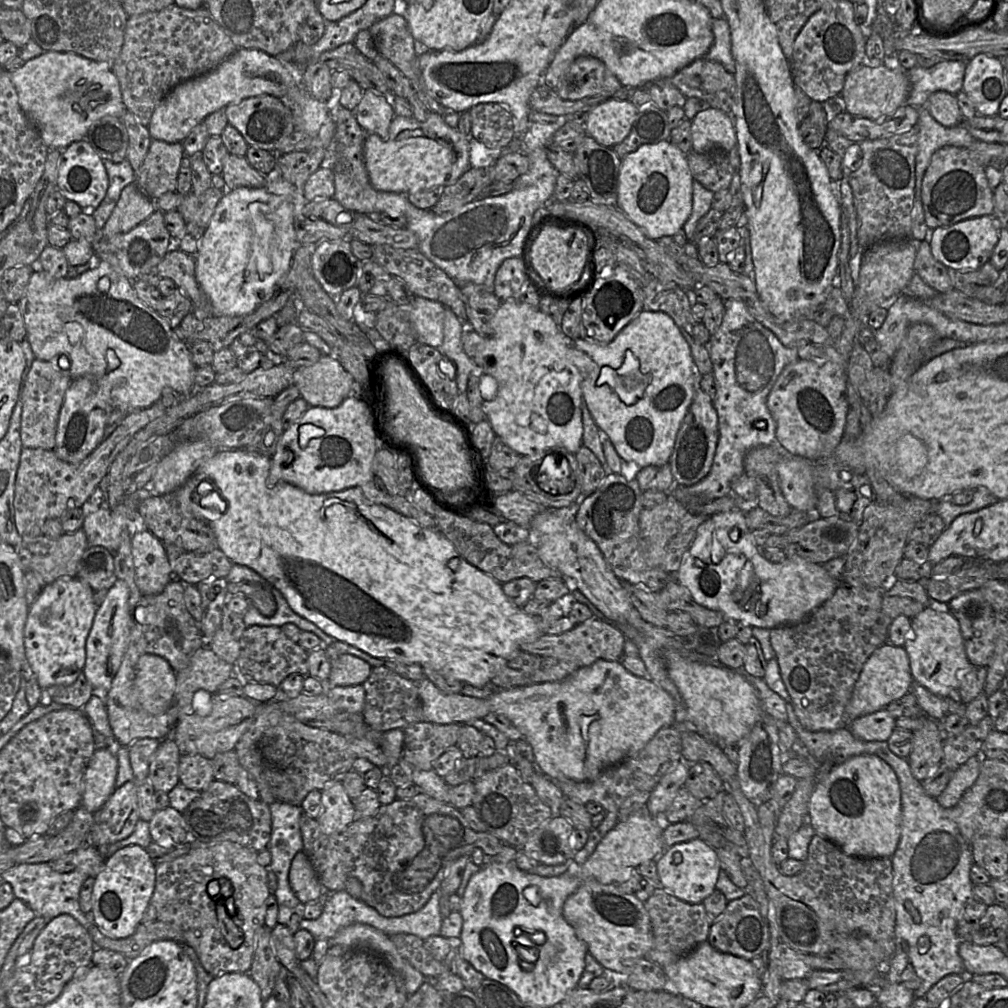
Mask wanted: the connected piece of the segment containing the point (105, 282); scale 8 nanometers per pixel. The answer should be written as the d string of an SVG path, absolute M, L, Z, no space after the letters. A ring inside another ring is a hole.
M106 261L75 278L56 279L34 264L34 271L19 300L18 307L23 316L33 355L43 361L61 355L67 356L71 380L81 377L93 379L105 395L110 396L111 405L124 414L129 414L157 403L165 387L172 388L179 397L193 392L196 366L192 362L190 345L172 329L166 319L139 299L133 282L119 273ZM113 350L120 360L118 368L111 370L106 361L106 351Z

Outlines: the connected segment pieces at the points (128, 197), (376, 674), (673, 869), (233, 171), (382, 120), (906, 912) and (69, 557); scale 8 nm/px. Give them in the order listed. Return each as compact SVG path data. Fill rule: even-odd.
M135 183L127 185L102 229L102 236L127 233L157 210L155 200L144 195Z
M386 666L373 667L370 676L362 684L365 689L365 706L362 715L367 725L384 733L392 729L405 729L422 722L422 703L416 683L393 672Z
M699 838L678 843L658 856L656 869L662 888L689 904L703 903L716 890L720 861L716 851Z
M228 154L223 163L221 176L225 182L226 190L238 187L262 188L269 176L255 170L244 157Z
M375 89L364 90L363 97L355 109L355 117L366 133L387 139L389 126L395 117L394 108L386 97Z
M786 702L786 711L788 723L793 727L798 739L805 745L809 754L813 756L818 764L824 761L841 764L853 756L876 755L889 764L897 775L901 790L902 825L898 847L891 857L892 888L896 909L895 938L901 938L908 943L908 949L903 951L908 956L909 963L915 968L917 976L921 979L920 986L914 991L914 997L924 997L934 984L948 974L960 974L964 981L971 980L972 975L966 972L963 960L958 953L960 943L966 939L958 937L956 928L965 905L974 899L973 883L970 879L970 869L974 860L971 844L963 838L954 820L953 808L943 808L935 798L926 794L922 783L913 777L908 760L892 753L887 741L869 742L860 740L853 736L848 727L834 731L808 731L801 725L791 703ZM923 935L929 937L930 945L924 953L920 953L917 941Z
M83 528L73 533L64 533L57 539L44 535L23 540L13 546L24 571L35 572L44 586L68 576L76 577L78 564L89 547Z

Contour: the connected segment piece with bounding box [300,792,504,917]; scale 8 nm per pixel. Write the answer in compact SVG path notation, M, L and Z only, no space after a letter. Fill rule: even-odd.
M423 792L417 793L410 799L395 799L389 805L382 804L374 817L367 819L356 819L344 831L337 834L328 835L323 833L318 821L310 818L306 813L303 813L300 818L300 831L303 839L303 851L309 857L323 887L330 892L342 891L345 890L346 880L349 877L355 877L360 880L363 887L361 901L363 901L369 907L375 909L384 917L401 917L417 912L428 902L431 895L440 887L445 877L447 868L449 868L454 861L462 856L471 856L475 849L480 849L486 855L486 857L494 857L500 852L502 846L504 845L504 843L502 843L498 838L487 831L475 832L472 830L459 809L455 808L449 803L440 802L424 794Z

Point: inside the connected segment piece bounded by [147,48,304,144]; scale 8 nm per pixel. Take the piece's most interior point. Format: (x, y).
(248, 72)

